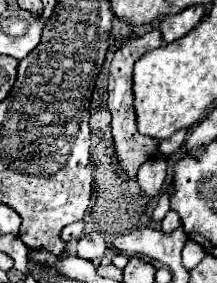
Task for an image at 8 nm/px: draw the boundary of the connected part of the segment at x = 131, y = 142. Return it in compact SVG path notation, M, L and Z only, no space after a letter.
M158 29L146 33L144 37L132 39L130 43L126 43L124 47L120 47L112 59L110 65L110 75L108 75L108 109L112 113L112 133L114 133L114 145L116 145L116 153L118 153L118 161L122 165L122 169L126 171L126 175L130 179L136 179L138 167L156 157L158 151L158 141L144 137L138 133L136 129L136 113L134 113L134 95L132 95L132 67L136 63L138 57L142 57L146 51L152 51L156 47L162 45L162 35Z

